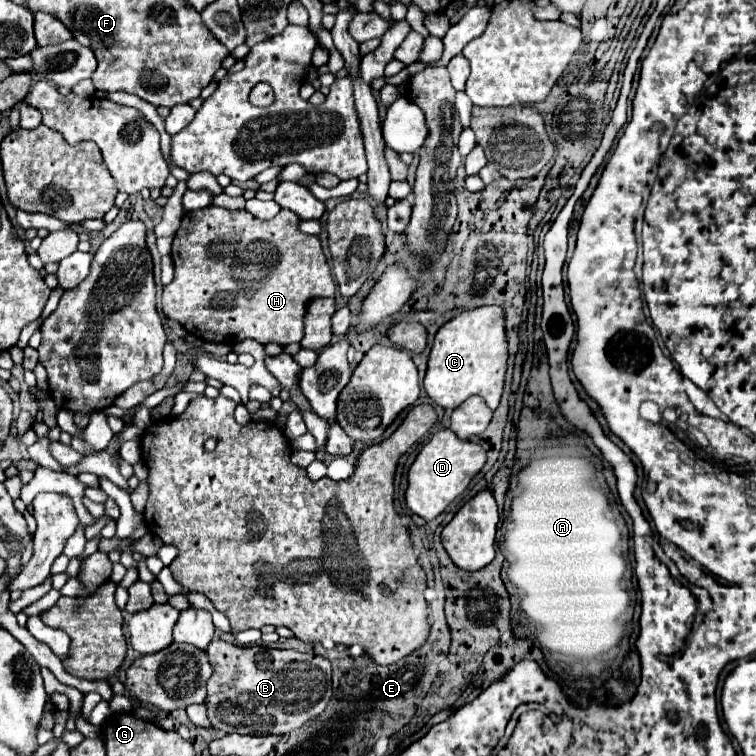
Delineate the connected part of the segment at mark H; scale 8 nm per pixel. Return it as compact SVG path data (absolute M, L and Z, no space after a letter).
M218 206L186 212L172 242L172 260L176 266L174 280L164 286L162 294L166 318L180 322L188 334L206 342L236 344L246 338L262 344L278 342L284 346L300 342L304 336L302 316L306 304L320 296L334 296L336 282L320 238L300 232L298 222L300 218L290 210L280 210L266 222L250 216L246 210L226 210Z

